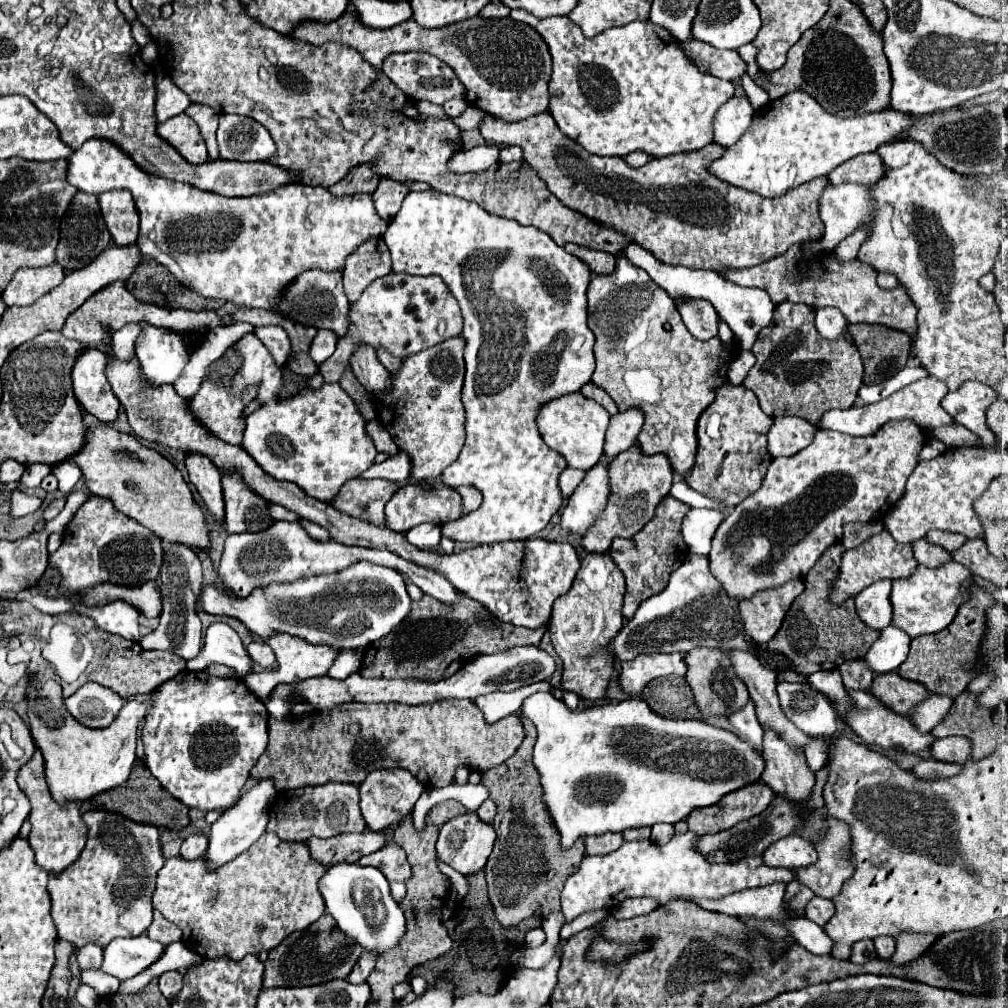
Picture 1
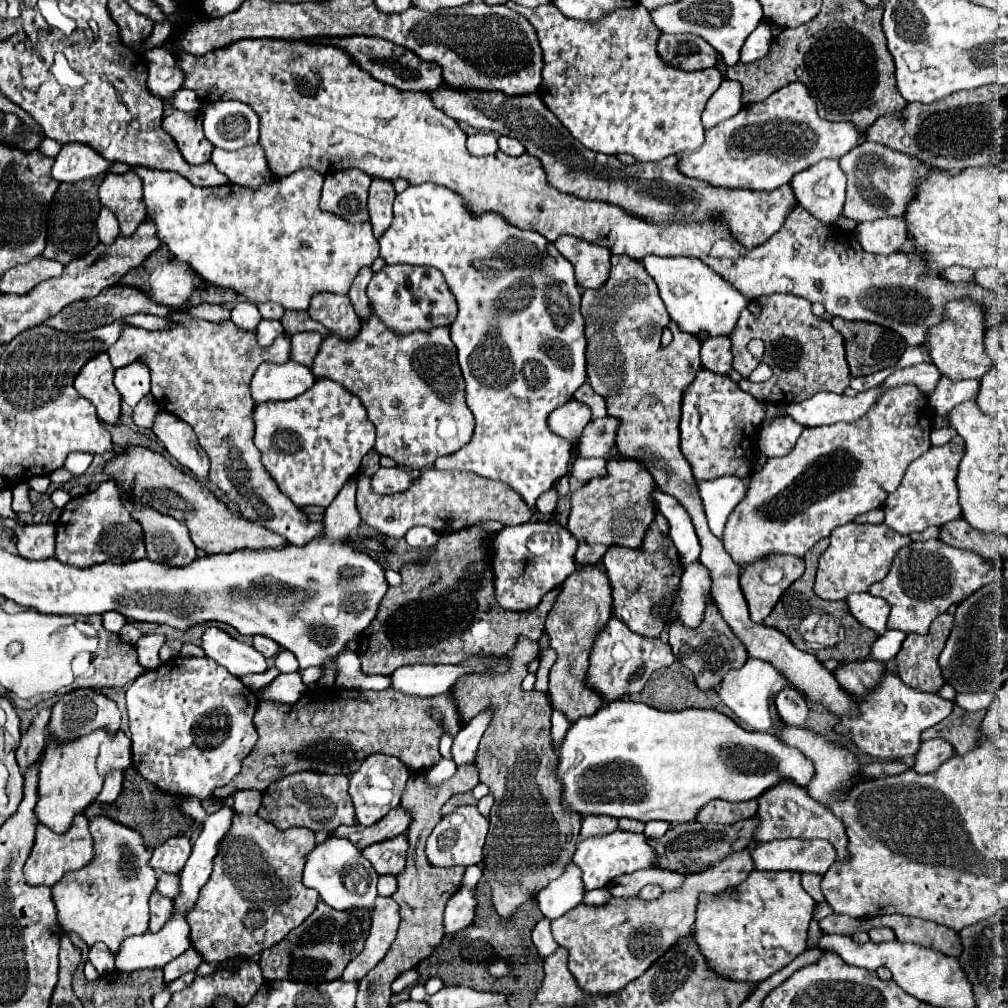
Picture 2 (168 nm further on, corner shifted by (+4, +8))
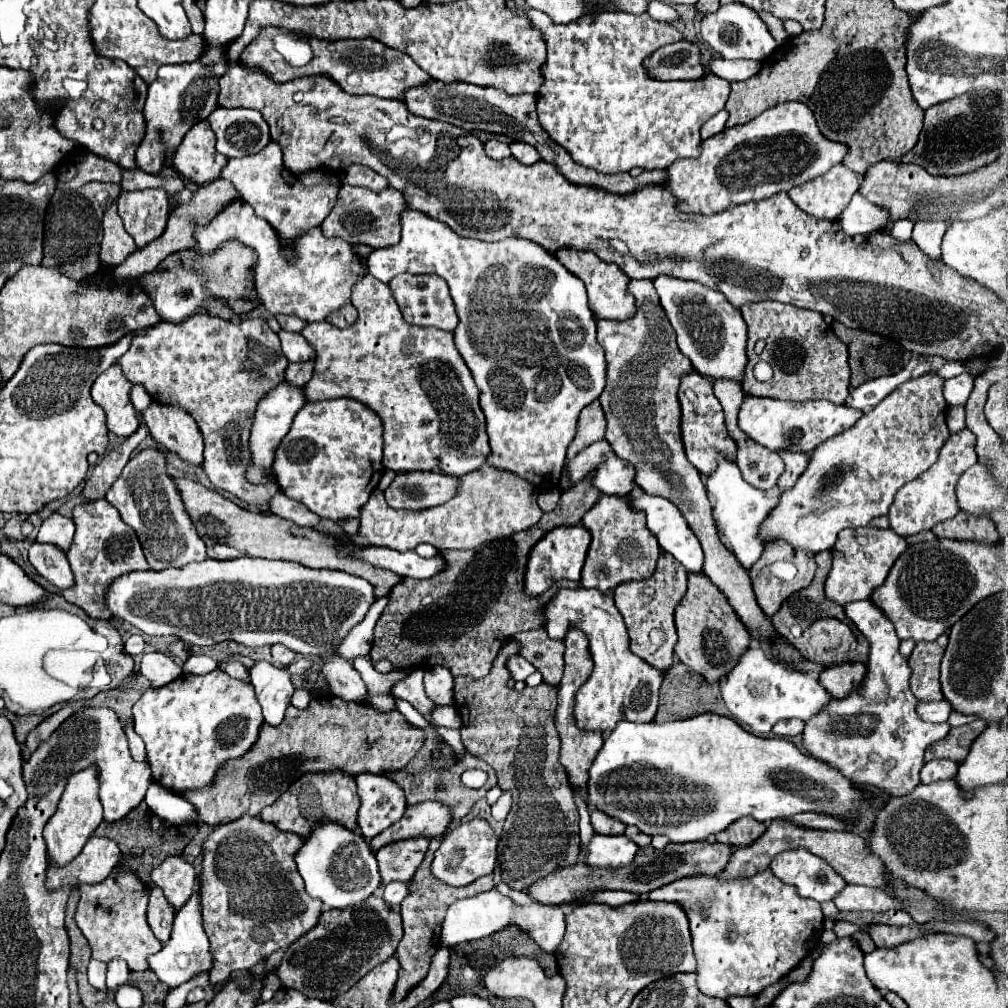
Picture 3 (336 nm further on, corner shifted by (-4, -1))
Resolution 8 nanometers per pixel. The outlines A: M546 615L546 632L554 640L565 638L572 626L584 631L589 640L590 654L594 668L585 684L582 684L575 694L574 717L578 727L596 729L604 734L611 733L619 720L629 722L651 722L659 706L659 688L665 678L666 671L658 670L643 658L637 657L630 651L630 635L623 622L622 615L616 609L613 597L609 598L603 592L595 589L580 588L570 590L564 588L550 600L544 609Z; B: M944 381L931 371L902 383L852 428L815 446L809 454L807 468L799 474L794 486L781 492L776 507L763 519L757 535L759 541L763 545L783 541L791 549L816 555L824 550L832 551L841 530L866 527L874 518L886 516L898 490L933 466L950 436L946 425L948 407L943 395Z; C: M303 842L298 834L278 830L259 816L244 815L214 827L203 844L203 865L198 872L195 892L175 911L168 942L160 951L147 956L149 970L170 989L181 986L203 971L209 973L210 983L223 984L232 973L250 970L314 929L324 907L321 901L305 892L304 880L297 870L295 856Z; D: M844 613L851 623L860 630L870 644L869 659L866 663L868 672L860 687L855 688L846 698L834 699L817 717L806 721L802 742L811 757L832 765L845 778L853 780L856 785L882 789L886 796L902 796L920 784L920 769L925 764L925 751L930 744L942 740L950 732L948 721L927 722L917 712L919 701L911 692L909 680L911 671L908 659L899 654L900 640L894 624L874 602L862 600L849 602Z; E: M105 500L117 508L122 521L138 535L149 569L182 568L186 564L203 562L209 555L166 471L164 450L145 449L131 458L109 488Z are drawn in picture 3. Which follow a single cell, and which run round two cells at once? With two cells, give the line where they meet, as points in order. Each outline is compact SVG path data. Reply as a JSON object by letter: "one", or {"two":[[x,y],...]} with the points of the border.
{"A":"one","B":"one","C":{"two":[[198,880],[201,883],[202,926],[207,935],[211,958],[210,969],[207,971]]},"D":"one","E":"one"}

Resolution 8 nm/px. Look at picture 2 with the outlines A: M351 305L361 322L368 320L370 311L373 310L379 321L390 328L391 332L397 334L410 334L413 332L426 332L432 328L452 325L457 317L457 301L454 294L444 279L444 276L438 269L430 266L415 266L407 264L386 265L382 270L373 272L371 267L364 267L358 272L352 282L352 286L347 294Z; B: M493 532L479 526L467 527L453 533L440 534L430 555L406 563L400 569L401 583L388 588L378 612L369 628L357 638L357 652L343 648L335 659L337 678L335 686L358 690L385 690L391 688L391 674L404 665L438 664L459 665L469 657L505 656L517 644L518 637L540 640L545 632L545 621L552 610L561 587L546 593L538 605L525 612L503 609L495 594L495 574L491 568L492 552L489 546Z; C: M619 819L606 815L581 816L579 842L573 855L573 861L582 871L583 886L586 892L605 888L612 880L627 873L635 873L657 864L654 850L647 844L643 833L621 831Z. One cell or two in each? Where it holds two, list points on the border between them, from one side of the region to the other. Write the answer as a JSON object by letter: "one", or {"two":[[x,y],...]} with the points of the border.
{"A":{"two":[[375,274],[370,279],[366,288],[366,295],[371,309]]},"B":{"two":[[357,652],[360,669],[363,672],[390,676]]},"C":{"two":[[617,828],[601,836],[587,836],[579,840]]}}

